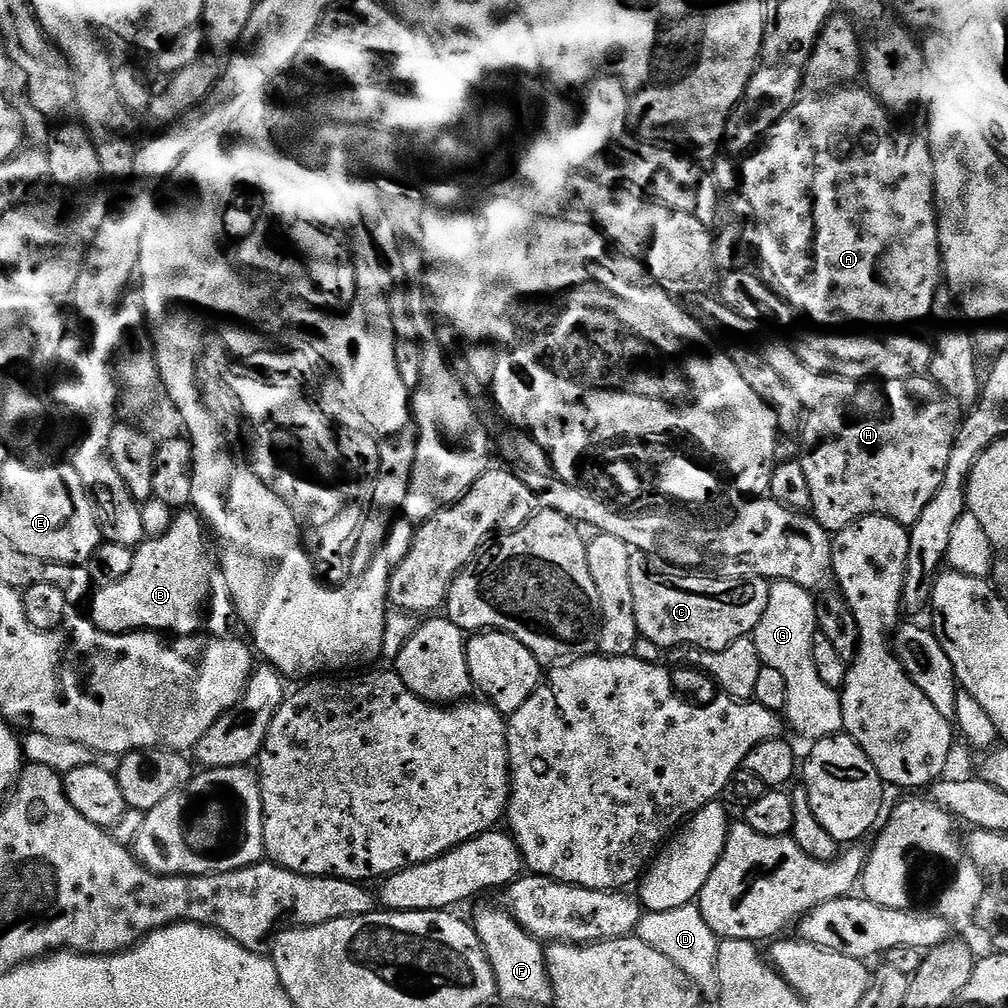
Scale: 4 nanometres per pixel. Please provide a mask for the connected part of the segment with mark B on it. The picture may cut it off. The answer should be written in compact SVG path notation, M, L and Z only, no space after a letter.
M192 510L181 511L179 515L173 519L170 530L166 534L145 539L144 543L141 544L139 548L135 549L135 551L133 551L132 565L130 566L130 570L126 573L126 575L118 582L114 582L110 586L99 589L99 591L97 591L95 595L91 597L90 605L91 604L92 613L90 613L90 619L92 623L95 624L97 628L101 628L101 630L104 632L114 632L117 634L123 634L125 632L159 632L161 634L171 634L173 637L198 636L201 634L227 637L229 633L231 633L228 631L230 631L232 628L232 620L234 624L232 595L226 586L226 578L222 574L222 570L220 569L213 549L210 547L210 540L206 535L205 525L202 523L199 515L197 515L197 513Z

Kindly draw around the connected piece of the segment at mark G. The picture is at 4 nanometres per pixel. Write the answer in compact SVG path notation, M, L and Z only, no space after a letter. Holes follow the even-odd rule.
M773 580L770 584L770 602L762 622L758 622L754 639L758 646L760 663L782 673L786 682L786 724L808 742L844 732L842 702L837 689L826 686L814 666L814 638L816 627L817 597L791 580ZM788 716L788 720L787 720Z

